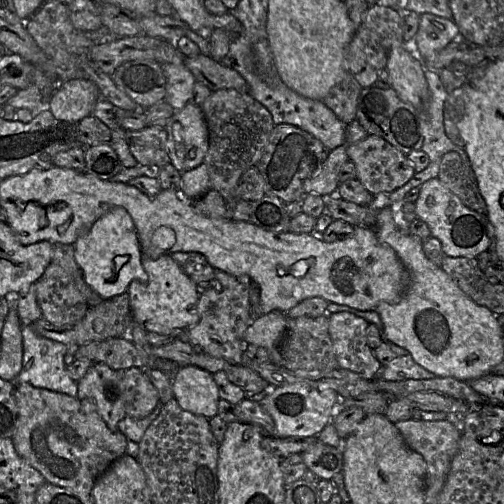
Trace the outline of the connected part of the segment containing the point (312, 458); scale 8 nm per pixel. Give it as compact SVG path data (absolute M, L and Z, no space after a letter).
M320 440L300 453L305 465L321 479L330 480L342 472L343 452L337 447L327 445Z

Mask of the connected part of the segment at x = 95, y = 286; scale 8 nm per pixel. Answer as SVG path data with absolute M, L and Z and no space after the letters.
M114 208L96 220L80 235L75 244L75 260L86 283L102 299L109 299L126 292L133 280L148 281L143 268L143 252L132 218L123 208Z

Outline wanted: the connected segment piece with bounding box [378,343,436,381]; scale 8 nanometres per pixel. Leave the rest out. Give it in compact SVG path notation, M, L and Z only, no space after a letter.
M390 343L396 357L388 364L382 365L378 378L389 381L407 379L432 379L436 375L416 363L412 355L404 348Z

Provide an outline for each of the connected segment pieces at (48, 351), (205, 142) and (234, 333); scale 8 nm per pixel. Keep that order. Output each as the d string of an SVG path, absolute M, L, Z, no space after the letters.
M30 326L22 331L23 366L17 383L77 396L78 382L67 371L65 357L71 347L40 336Z
M187 103L182 109L174 111L164 130L167 133L166 148L172 164L178 171L191 170L204 162L209 147L209 131L201 108L195 104Z
M216 270L213 278L204 288L199 292L197 303L199 321L186 330L187 341L210 356L240 365L249 344L244 338L245 332L256 317L250 301L249 284L225 271Z

